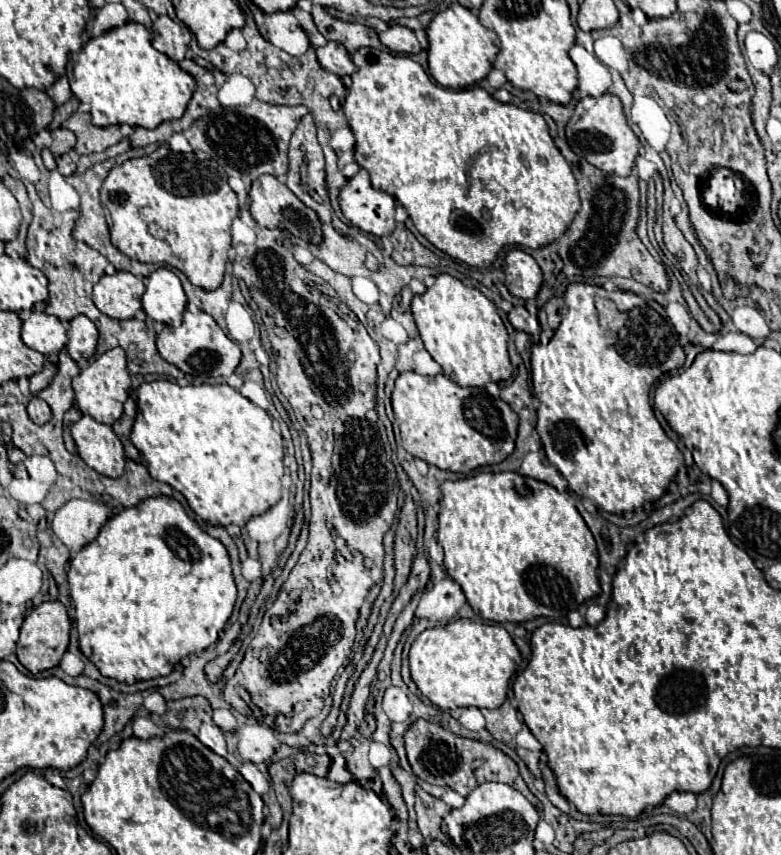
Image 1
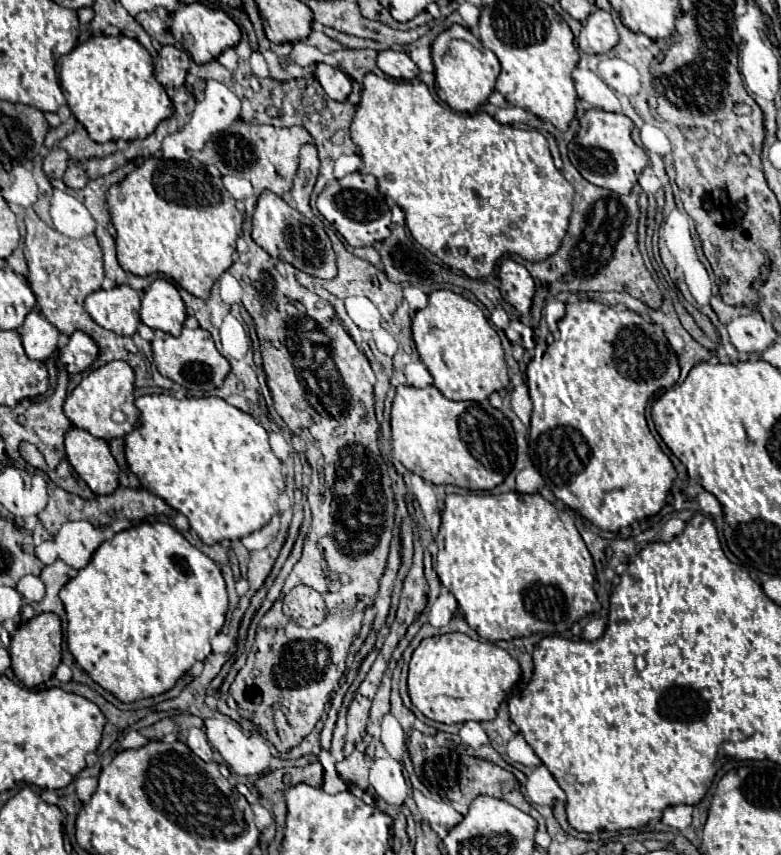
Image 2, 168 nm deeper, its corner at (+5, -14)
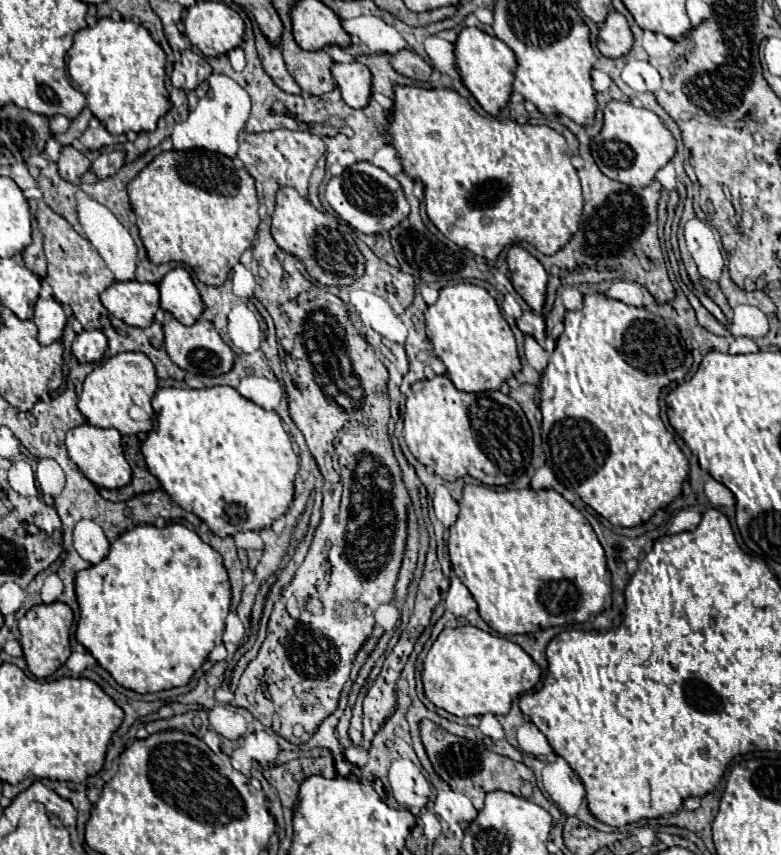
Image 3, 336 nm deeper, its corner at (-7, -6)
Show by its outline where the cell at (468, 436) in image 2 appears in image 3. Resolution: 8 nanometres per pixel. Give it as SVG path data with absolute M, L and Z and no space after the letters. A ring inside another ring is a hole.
M446 375L422 379L410 387L403 423L410 453L444 481L470 475L484 485L508 485L530 465L532 431L528 419L520 405L500 391L462 393Z

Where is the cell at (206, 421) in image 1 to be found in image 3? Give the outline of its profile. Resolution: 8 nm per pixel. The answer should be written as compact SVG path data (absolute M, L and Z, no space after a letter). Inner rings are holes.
M232 387L204 389L158 389L152 397L156 427L142 441L142 455L150 473L160 481L162 489L186 511L196 513L218 537L236 535L240 531L260 531L282 517L294 501L294 477L298 473L298 457L292 451L290 435L284 431L276 411L266 411L244 399Z

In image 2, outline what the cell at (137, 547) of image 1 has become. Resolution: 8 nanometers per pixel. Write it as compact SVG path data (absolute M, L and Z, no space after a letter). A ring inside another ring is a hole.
M138 523L104 541L88 567L80 569L62 587L60 599L68 620L68 651L102 689L124 703L170 691L196 661L204 661L212 651L210 641L222 629L228 611L220 567L168 523Z

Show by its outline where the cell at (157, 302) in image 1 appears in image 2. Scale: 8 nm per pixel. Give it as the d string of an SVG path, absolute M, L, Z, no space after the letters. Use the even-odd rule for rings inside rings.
M156 279L142 297L140 319L152 329L160 329L170 335L180 335L186 321L184 301L176 285L168 279Z

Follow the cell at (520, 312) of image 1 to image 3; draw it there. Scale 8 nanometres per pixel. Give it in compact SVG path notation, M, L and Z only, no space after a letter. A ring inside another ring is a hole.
M527 311L517 321L517 326L525 335L530 335L537 341L546 338L546 324L542 315Z

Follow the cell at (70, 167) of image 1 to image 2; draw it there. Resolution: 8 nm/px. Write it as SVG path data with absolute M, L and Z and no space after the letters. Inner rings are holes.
M70 165L68 169L66 169L66 173L64 173L64 183L66 183L66 187L72 187L72 189L82 189L86 183L88 183L88 173L86 173L86 169L82 169L82 167L78 167L78 165Z

